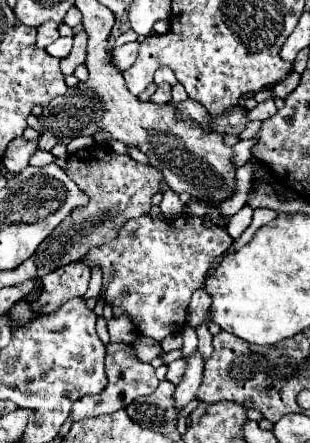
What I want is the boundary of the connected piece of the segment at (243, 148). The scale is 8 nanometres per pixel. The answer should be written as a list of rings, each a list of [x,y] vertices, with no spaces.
[[[245,139],[245,141],[239,141],[237,145],[233,145],[233,151],[235,151],[233,163],[237,167],[241,167],[245,161],[249,161],[251,159],[251,151],[253,151],[255,145],[257,145],[257,139]]]

